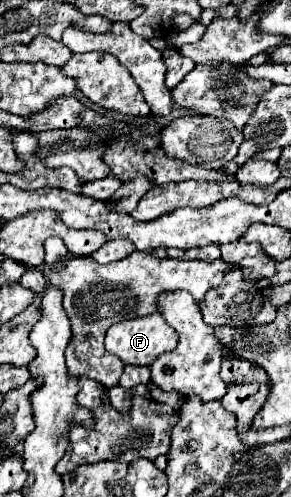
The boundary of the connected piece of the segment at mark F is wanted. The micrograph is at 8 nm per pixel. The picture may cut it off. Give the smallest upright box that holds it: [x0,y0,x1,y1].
[105,312,179,366]

